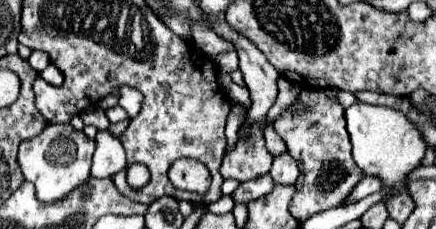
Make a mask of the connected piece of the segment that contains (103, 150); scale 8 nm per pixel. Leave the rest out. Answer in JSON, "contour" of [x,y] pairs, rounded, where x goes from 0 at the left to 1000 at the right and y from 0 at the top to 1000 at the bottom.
{"contour":[[[227,568],[218,620],[222,620],[222,655],[213,672],[209,769],[245,777],[245,769],[259,769],[291,725],[287,664],[282,664],[273,603],[255,594],[245,568]]]}

